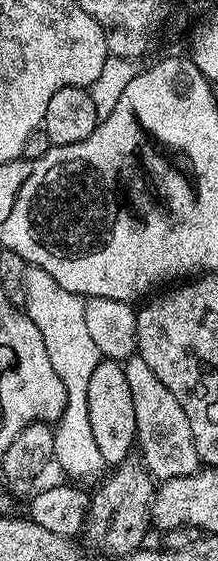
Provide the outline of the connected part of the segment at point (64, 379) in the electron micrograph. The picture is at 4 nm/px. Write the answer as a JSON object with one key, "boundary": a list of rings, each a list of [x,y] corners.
{"boundary":[[[27,267],[24,271],[24,289],[25,312],[29,315],[29,319],[33,319],[33,323],[37,323],[37,331],[41,331],[41,335],[45,339],[45,351],[49,351],[49,363],[53,363],[53,371],[57,371],[57,376],[61,379],[61,383],[65,385],[65,411],[59,417],[58,421],[54,422],[53,428],[55,430],[55,438],[53,439],[53,451],[55,452],[54,464],[60,465],[65,472],[68,473],[68,478],[79,479],[75,477],[95,477],[102,469],[105,469],[105,462],[101,455],[101,447],[97,447],[97,443],[93,439],[93,430],[89,428],[89,407],[87,406],[87,391],[89,389],[89,375],[93,375],[93,367],[97,367],[97,363],[101,360],[99,352],[97,351],[97,343],[93,343],[92,337],[89,335],[85,324],[85,307],[83,306],[84,298],[78,297],[73,291],[65,291],[65,287],[61,287],[61,283],[57,283],[57,279],[53,279],[53,275],[49,275],[49,271],[44,269],[37,269],[34,267]]]}

